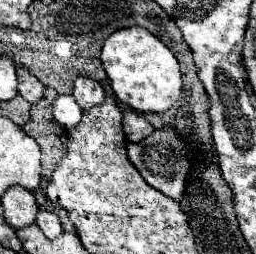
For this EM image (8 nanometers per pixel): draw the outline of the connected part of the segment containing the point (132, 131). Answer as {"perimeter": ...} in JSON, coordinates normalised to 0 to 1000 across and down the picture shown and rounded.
{"perimeter":[[[523,437],[484,445],[484,524],[500,531],[508,555],[555,555],[594,516],[602,516],[602,500],[563,461],[531,453]]]}

